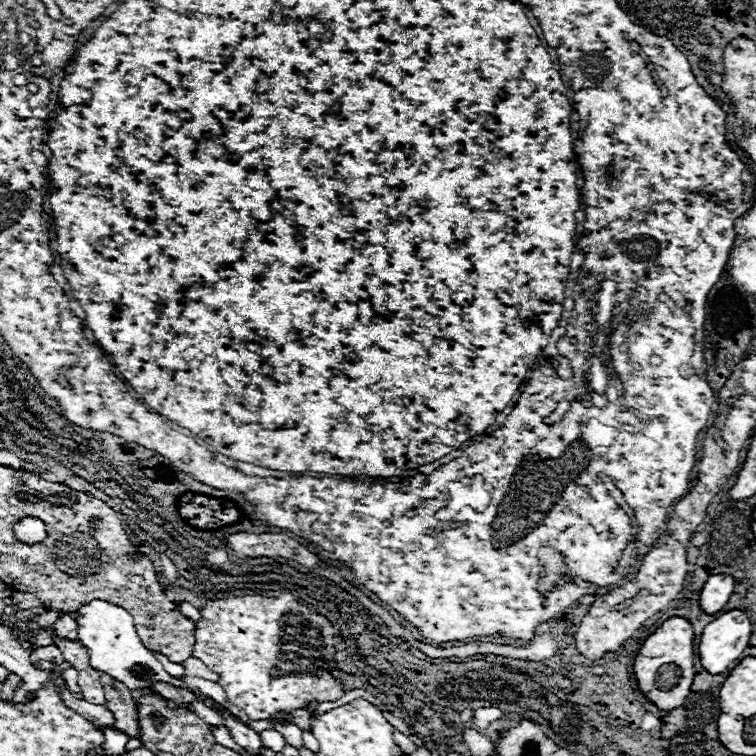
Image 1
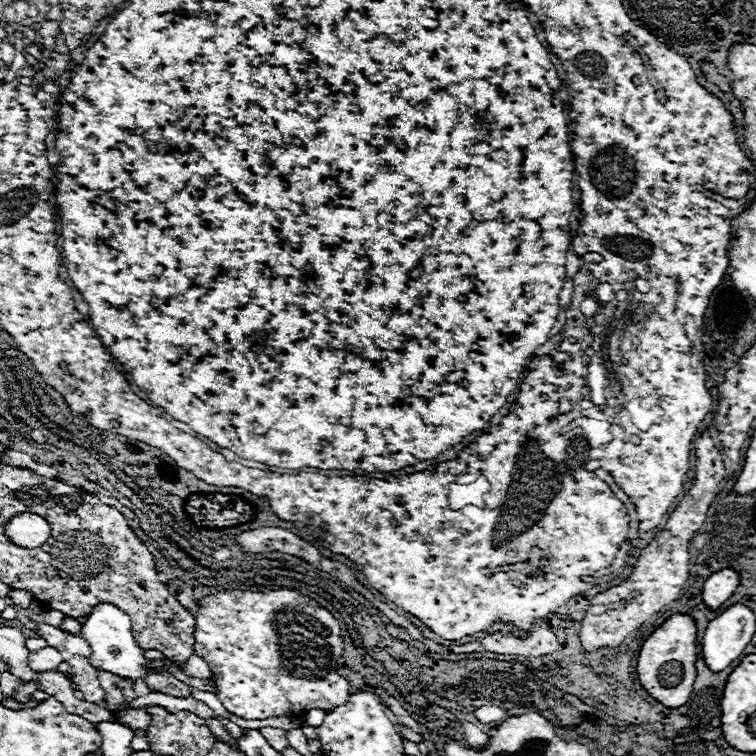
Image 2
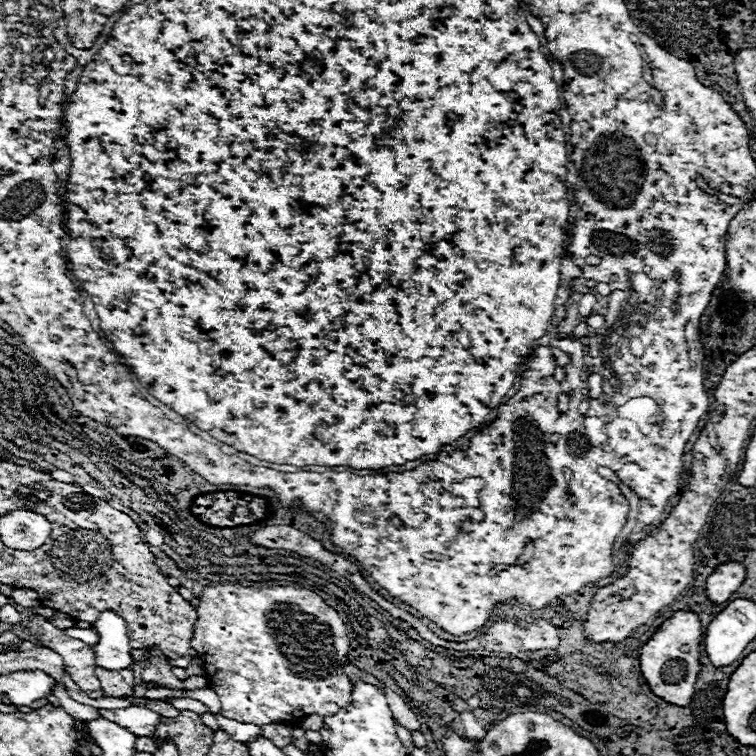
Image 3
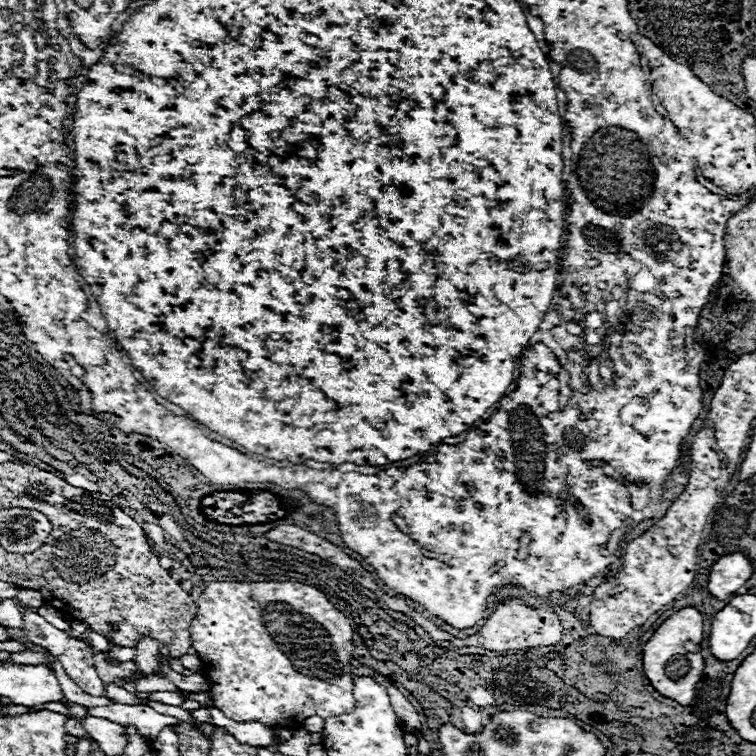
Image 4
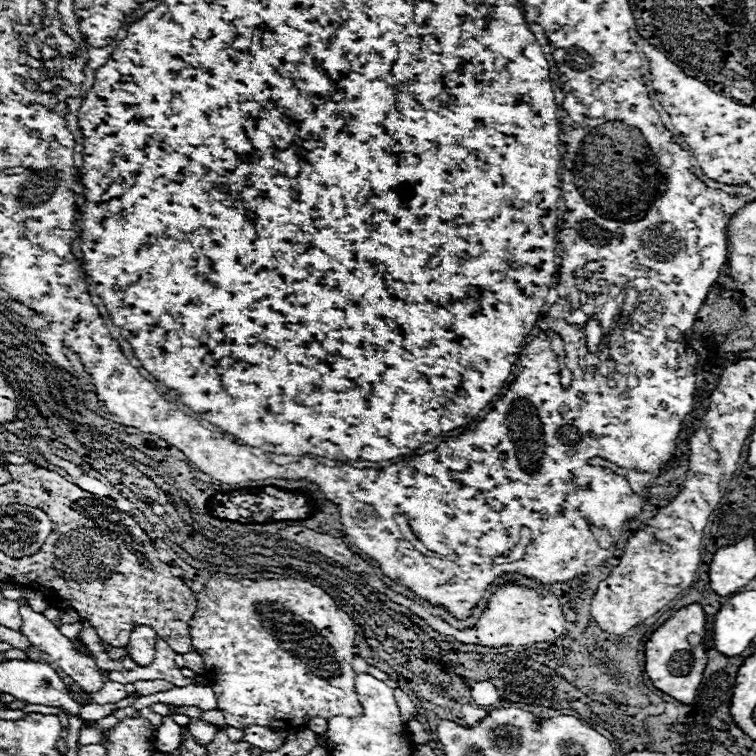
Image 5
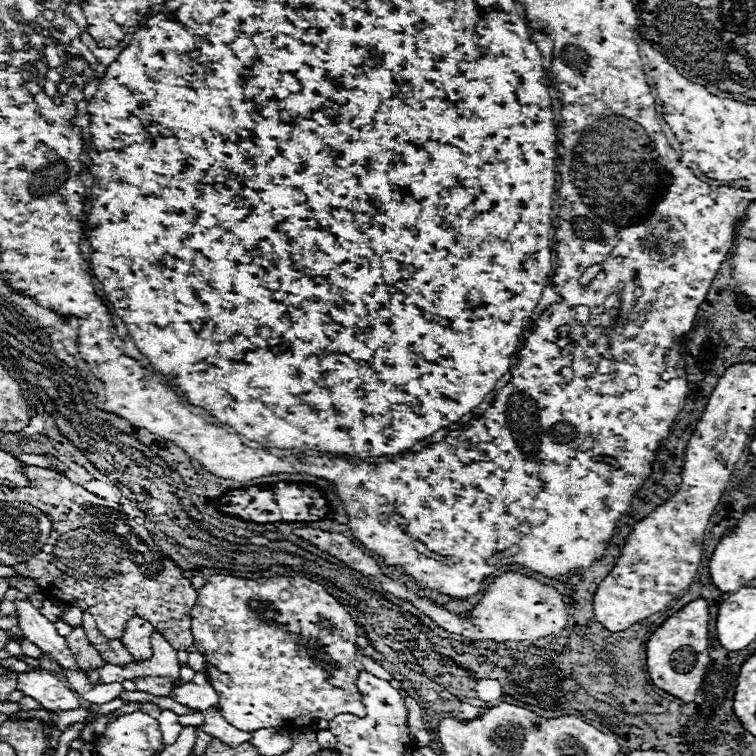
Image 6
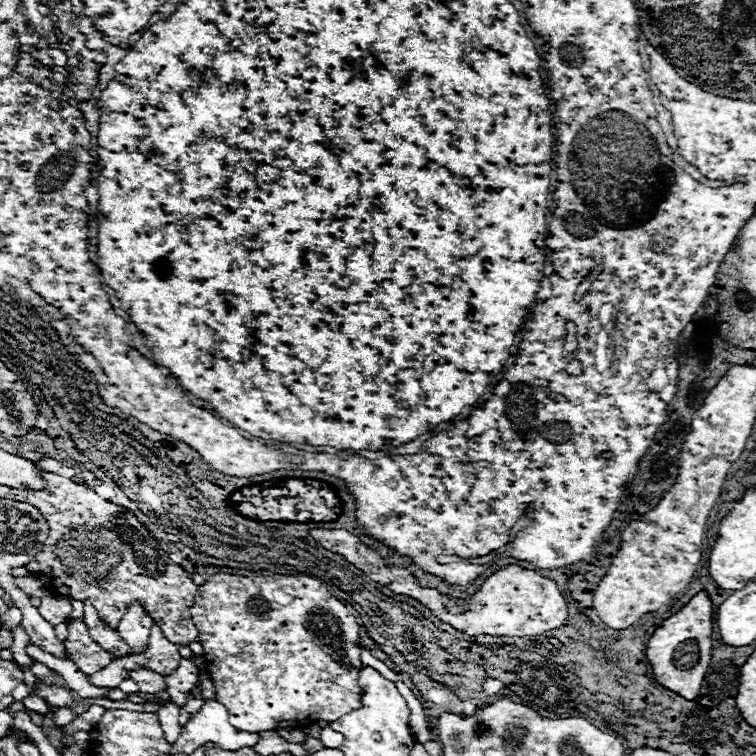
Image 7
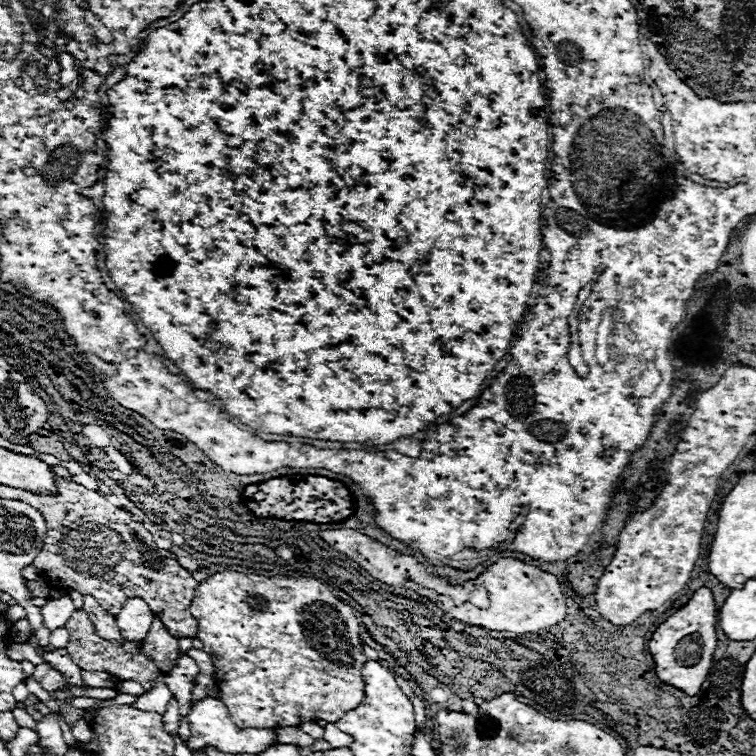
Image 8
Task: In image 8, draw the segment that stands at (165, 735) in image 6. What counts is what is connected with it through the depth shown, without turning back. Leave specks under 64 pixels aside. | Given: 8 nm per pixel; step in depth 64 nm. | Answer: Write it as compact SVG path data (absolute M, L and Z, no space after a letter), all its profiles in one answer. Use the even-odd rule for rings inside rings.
M172 698L166 706L166 712L162 714L162 722L166 726L166 732L172 736L178 736L178 720L180 720L180 712L178 712L178 702L176 698Z

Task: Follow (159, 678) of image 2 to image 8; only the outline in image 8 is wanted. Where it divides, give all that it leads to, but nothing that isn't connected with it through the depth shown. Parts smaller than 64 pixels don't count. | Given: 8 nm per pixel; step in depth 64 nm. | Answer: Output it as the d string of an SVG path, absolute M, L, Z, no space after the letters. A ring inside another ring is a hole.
M142 598L126 600L120 614L116 616L116 624L118 630L122 632L122 638L126 642L138 642L138 644L144 644L152 620L154 614L150 612L148 604Z

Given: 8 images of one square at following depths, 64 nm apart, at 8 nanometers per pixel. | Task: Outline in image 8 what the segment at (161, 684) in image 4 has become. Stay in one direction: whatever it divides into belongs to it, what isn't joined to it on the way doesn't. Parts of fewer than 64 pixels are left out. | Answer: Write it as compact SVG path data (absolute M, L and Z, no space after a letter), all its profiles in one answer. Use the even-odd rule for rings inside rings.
M76 610L72 614L72 618L68 620L68 632L70 632L70 642L68 642L66 650L68 650L68 656L74 660L74 664L78 668L90 670L90 672L92 670L94 672L106 672L108 670L108 672L116 674L120 680L136 680L138 684L142 684L144 690L154 688L154 682L156 682L160 672L150 658L138 654L138 650L140 650L138 644L124 642L124 646L118 646L118 644L102 640L100 636L96 636L94 626L92 626L92 622L90 622L90 618L84 610Z

